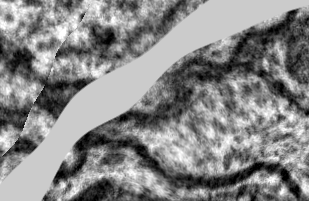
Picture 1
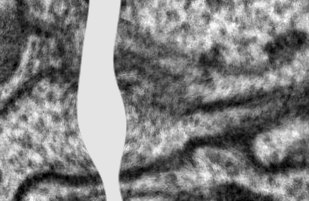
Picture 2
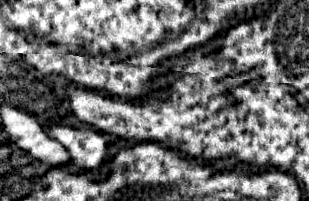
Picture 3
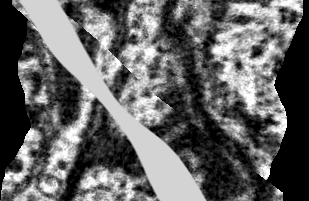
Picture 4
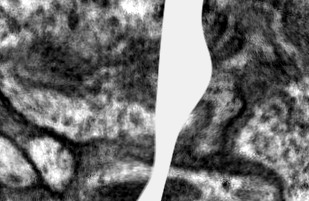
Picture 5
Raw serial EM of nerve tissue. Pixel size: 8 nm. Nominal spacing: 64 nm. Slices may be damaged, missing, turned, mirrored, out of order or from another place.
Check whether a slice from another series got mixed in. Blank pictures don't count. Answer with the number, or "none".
none

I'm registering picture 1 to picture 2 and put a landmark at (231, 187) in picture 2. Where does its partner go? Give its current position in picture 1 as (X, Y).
(106, 183)

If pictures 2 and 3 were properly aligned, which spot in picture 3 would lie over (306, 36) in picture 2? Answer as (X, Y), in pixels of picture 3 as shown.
(19, 34)

